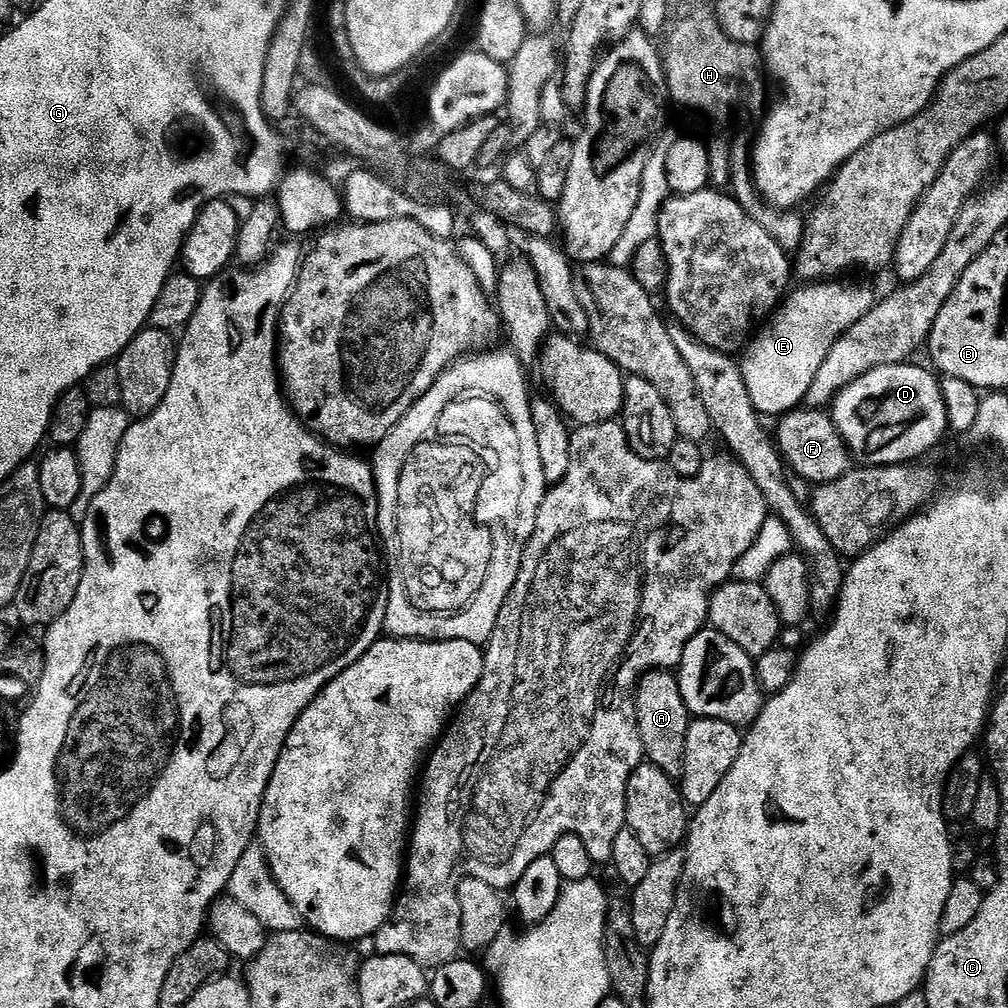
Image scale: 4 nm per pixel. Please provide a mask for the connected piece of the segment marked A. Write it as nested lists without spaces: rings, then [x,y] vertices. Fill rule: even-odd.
[[[649,670],[636,685],[636,717],[647,763],[658,766],[667,776],[679,778],[686,762],[686,734],[694,719],[682,698],[677,673],[672,670]]]

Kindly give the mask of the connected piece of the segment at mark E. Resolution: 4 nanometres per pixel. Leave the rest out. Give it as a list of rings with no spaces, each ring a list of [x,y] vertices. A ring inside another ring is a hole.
[[[816,282],[800,287],[802,289],[795,292],[795,290],[777,307],[776,311],[769,317],[769,320],[763,325],[763,328],[752,338],[748,347],[745,349],[741,361],[741,372],[743,374],[743,381],[746,382],[746,390],[749,391],[750,402],[753,402],[754,408],[761,416],[768,418],[778,418],[787,412],[795,411],[806,399],[810,386],[813,385],[814,377],[818,374],[818,369],[822,366],[822,362],[826,360],[826,355],[830,352],[831,346],[834,346],[834,342],[838,340],[840,336],[843,336],[848,332],[850,326],[854,326],[861,321],[873,308],[876,303],[876,297],[874,297],[873,290],[864,285],[846,284],[840,285],[840,282]]]

